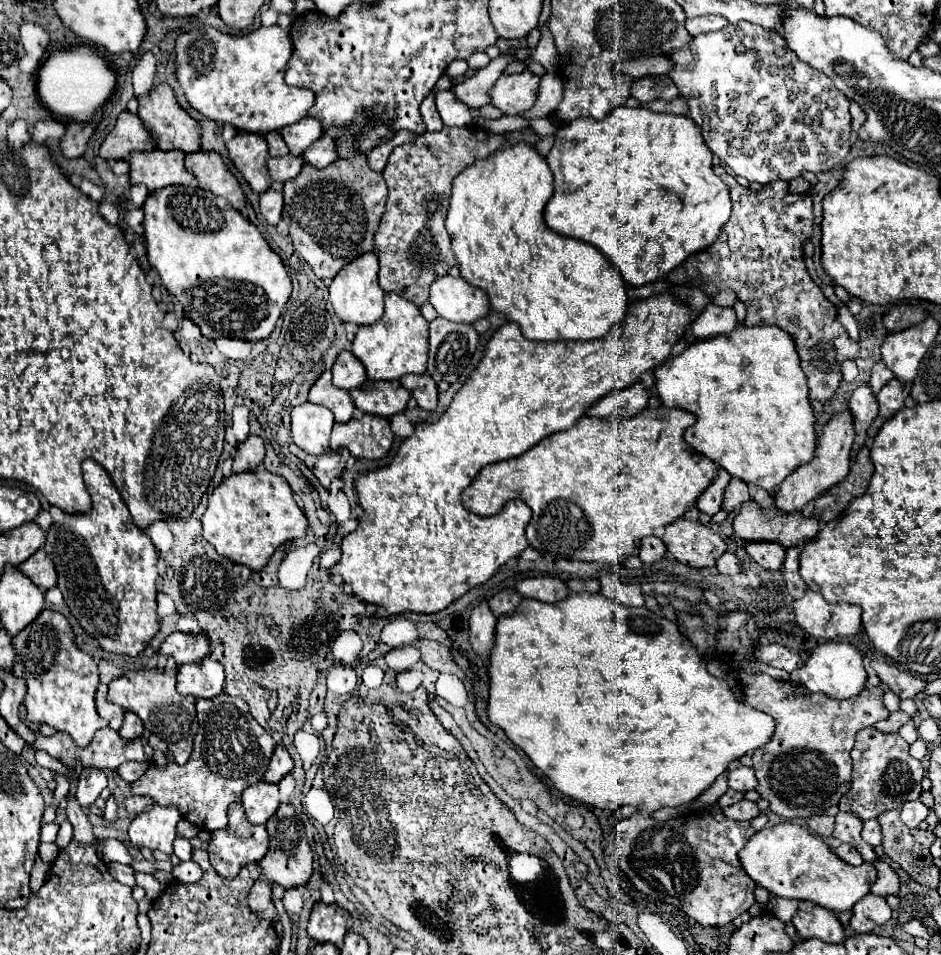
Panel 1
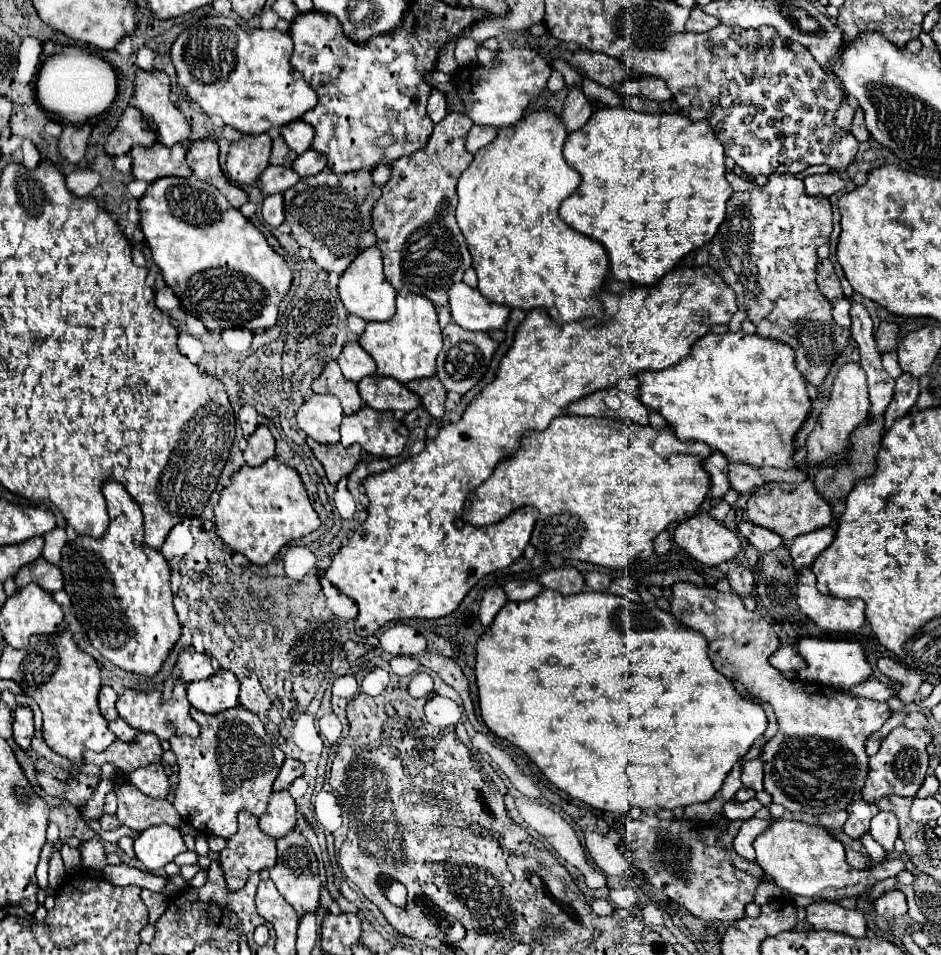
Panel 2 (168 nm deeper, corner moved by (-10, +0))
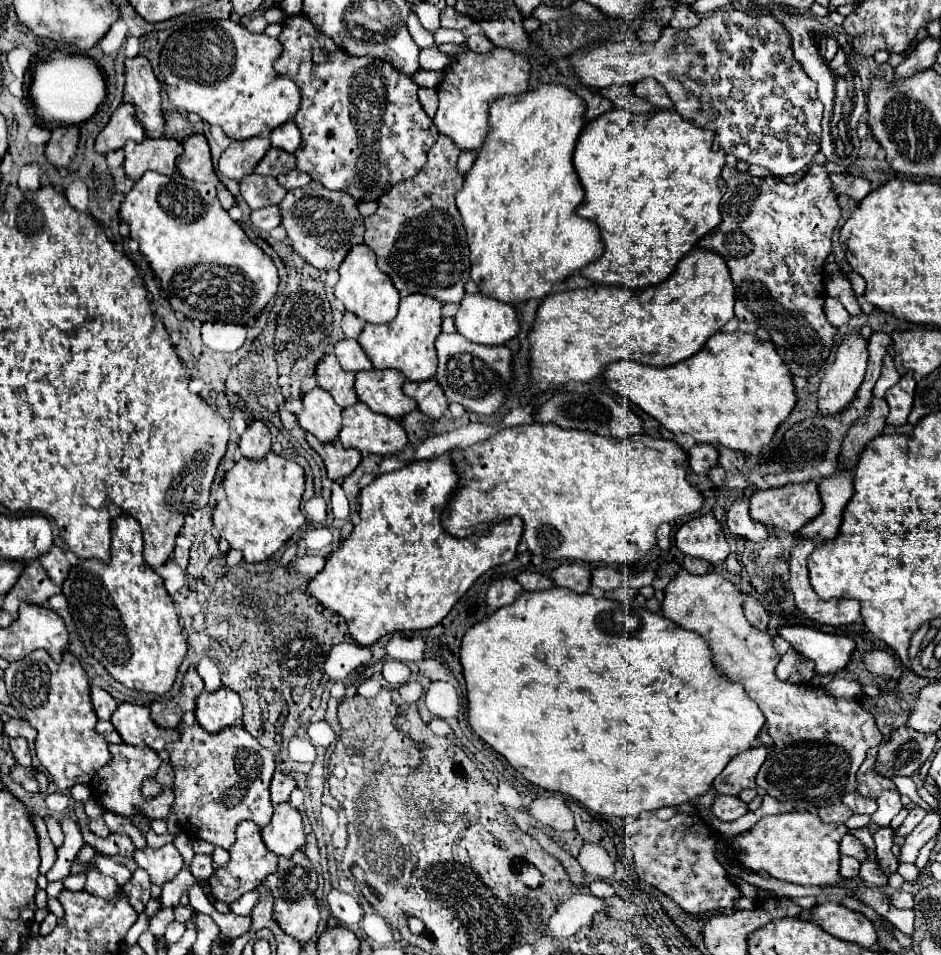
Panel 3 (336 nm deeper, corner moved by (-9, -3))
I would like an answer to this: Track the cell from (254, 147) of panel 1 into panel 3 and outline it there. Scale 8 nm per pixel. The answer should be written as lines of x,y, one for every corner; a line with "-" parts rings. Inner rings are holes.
267,136
247,138
239,142
231,142
229,148
219,158
219,170
233,180
243,180
245,176
253,174
255,166
261,162
265,152
271,148

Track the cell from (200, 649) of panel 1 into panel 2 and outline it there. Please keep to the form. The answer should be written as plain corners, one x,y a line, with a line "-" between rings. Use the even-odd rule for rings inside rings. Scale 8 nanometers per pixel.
186,647
180,657
178,657
178,673
180,677
198,677
206,679
214,673
212,665
210,665
210,657
204,653
198,653
194,647

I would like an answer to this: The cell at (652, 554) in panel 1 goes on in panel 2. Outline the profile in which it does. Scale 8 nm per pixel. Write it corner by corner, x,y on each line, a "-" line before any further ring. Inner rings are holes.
662,531
656,539
654,539
654,549
656,549
656,553
660,553
660,555
664,555
668,549
672,547
672,539
670,539
670,533
668,531

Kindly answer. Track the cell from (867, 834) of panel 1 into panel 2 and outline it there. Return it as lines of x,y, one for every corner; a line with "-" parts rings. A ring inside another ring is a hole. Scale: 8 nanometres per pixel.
880,811
870,821
870,835
888,851
894,851
894,841
898,839
898,819
890,811

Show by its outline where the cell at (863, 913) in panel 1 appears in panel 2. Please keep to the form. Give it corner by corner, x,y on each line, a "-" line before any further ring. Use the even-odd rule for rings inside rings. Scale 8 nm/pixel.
892,889
892,891
886,891
884,895
880,895
876,899
874,907
876,907
876,913
884,915
884,917
898,917
898,915
904,915
908,911
906,895
898,889

